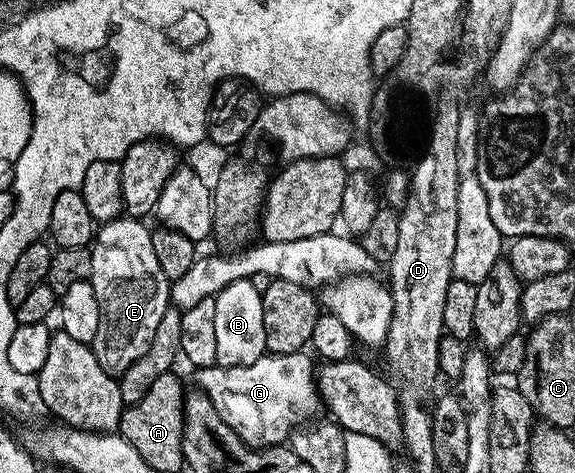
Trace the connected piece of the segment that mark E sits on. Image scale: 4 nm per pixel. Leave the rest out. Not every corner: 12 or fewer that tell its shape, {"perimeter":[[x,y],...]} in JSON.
{"perimeter":[[136,218],[101,223],[90,248],[98,334],[113,374],[146,350],[170,282]]}

